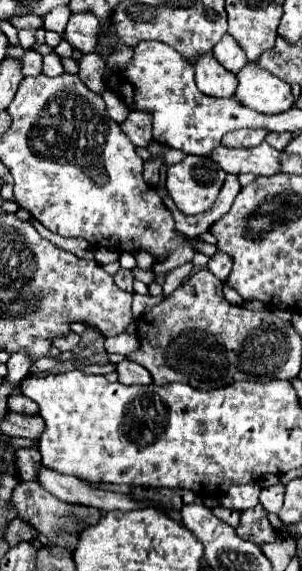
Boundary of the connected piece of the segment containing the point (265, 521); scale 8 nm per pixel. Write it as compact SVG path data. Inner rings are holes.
M257 504L255 508L243 510L241 512L241 522L235 528L237 536L241 536L243 540L249 540L253 544L257 544L259 548L267 542L283 542L285 538L271 526L269 518L267 518L267 510Z

